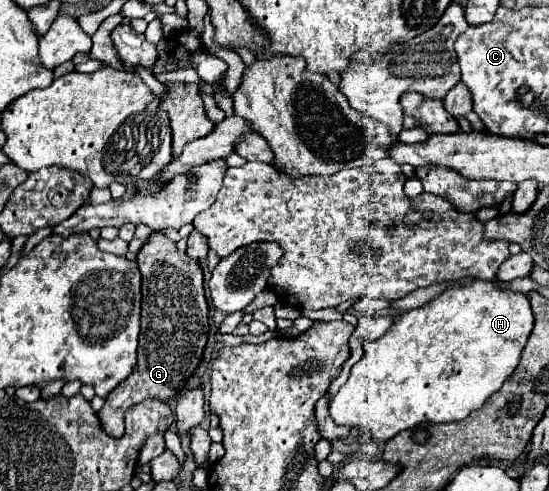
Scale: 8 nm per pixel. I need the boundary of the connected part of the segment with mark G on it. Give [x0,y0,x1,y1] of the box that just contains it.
[98,231,210,437]

